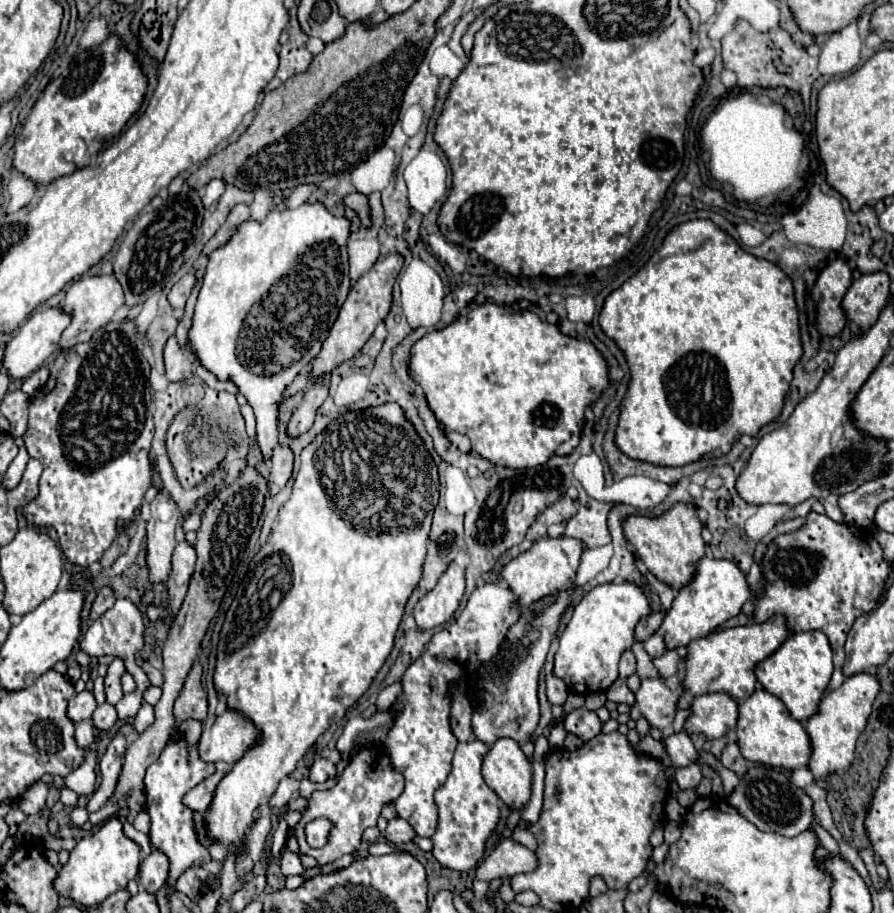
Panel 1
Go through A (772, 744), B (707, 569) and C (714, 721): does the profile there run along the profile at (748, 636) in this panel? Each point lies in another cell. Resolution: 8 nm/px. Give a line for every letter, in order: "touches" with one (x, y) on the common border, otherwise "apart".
A: touches (749, 696)
B: touches (700, 637)
C: touches (720, 691)

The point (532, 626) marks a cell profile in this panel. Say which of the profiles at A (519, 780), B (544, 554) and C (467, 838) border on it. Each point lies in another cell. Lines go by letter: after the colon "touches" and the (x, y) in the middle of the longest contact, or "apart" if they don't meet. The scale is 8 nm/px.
A: touches (504, 737)
B: touches (545, 596)
C: touches (481, 741)

